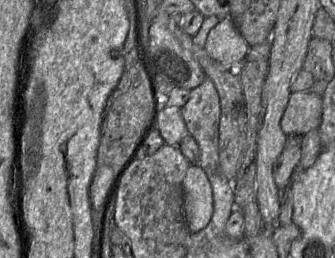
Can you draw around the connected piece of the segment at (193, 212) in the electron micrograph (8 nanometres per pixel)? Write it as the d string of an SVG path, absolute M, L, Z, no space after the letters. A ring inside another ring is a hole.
M191 164L183 180L184 217L189 231L194 234L204 229L213 214L213 192L204 170Z

